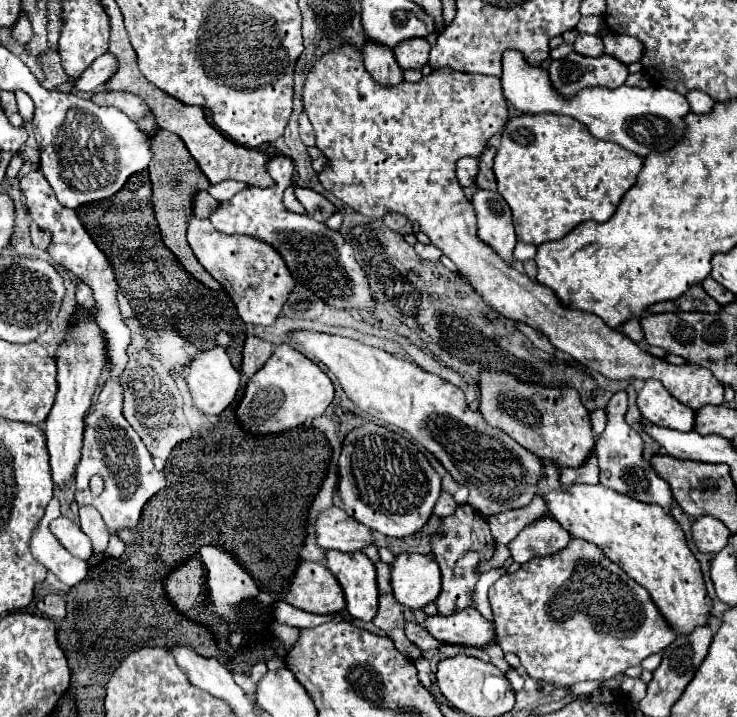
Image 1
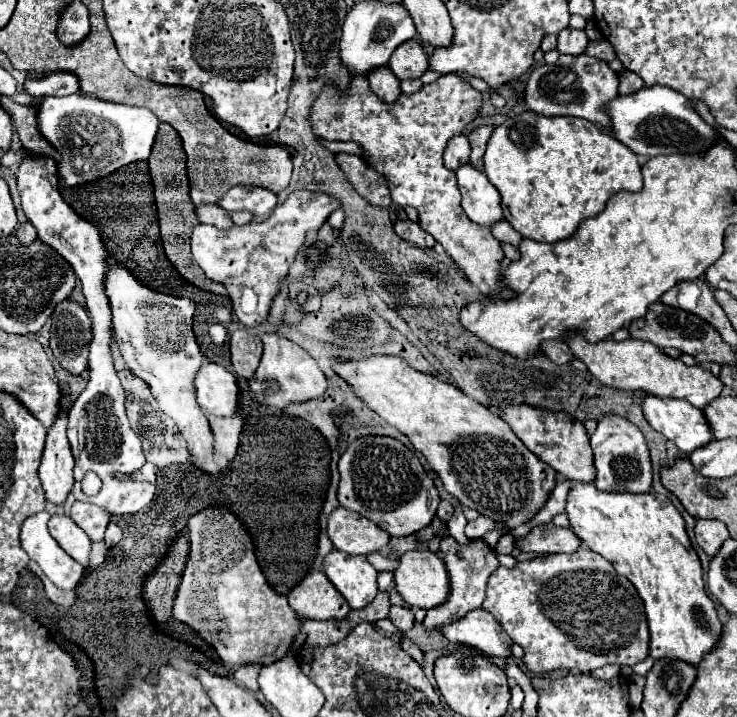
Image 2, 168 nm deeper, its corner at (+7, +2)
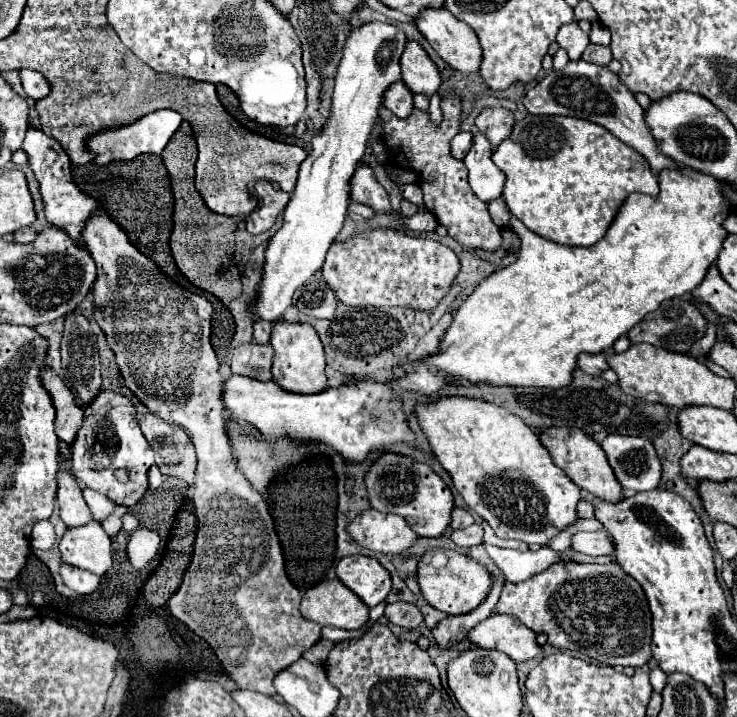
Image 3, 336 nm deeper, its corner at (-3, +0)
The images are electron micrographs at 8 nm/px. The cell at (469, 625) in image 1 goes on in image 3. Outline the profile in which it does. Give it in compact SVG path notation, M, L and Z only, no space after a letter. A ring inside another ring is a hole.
M509 614L485 618L467 634L467 638L481 648L501 650L515 662L527 662L543 654L543 648L537 644L537 634Z

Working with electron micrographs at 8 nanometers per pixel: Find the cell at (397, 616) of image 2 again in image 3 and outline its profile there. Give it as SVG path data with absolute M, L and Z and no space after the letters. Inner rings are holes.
M395 602L395 604L387 604L385 608L385 618L391 624L397 624L401 628L417 628L423 622L423 614L419 612L419 608L411 602Z

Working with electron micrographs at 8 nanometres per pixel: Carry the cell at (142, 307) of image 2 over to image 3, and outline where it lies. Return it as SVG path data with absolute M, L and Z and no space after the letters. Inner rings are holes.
M101 204L97 212L85 222L83 242L91 250L97 264L97 280L93 284L95 320L101 326L107 346L115 354L115 364L125 380L125 386L139 398L149 412L157 414L169 424L169 408L181 410L187 434L197 450L197 478L191 492L197 516L197 538L193 546L193 558L185 570L183 582L177 592L167 600L171 616L187 624L197 636L201 636L215 650L223 670L237 684L239 690L255 690L267 696L277 696L273 678L277 672L297 662L321 638L321 626L305 620L299 612L301 592L291 584L285 572L285 558L275 532L273 518L269 514L263 496L249 484L239 472L233 456L223 418L223 380L219 376L219 360L209 342L213 306L201 294L185 290L173 282L159 266L141 254L127 238L125 230L113 222Z

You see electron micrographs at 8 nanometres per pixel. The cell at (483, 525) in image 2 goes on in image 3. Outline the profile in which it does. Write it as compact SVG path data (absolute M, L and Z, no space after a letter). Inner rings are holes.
M471 524L463 530L453 530L451 532L451 540L459 546L459 548L471 548L483 542L483 528L479 524Z

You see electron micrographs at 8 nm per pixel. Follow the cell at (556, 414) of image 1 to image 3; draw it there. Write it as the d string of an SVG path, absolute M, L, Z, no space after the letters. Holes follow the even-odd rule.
M549 428L541 432L541 442L549 450L553 462L585 492L605 500L605 502L621 502L623 500L623 488L619 480L615 478L613 470L609 468L609 462L605 458L603 448L585 432L579 432L575 428Z

